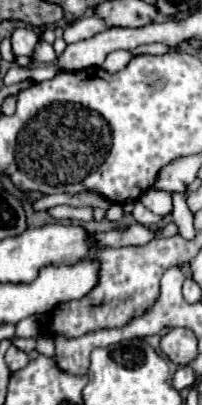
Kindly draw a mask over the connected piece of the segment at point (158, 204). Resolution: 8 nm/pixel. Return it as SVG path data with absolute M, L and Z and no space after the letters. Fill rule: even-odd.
M148 190L146 196L142 196L142 204L158 216L168 216L172 214L172 192Z

